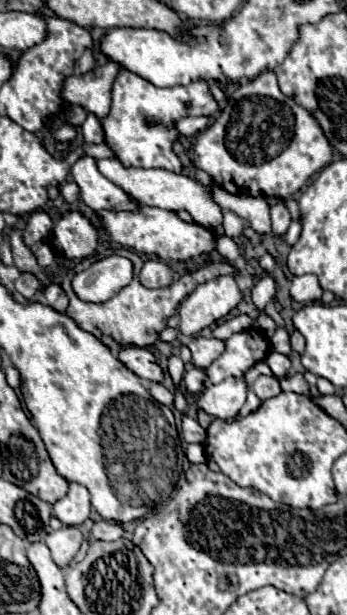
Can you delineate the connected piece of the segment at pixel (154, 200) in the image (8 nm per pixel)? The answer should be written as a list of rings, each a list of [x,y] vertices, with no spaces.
[[[98,159],[96,165],[106,179],[122,187],[128,195],[136,197],[140,203],[170,211],[188,211],[198,225],[210,229],[216,237],[224,235],[224,225],[222,225],[224,213],[222,209],[218,209],[216,201],[210,201],[210,185],[202,185],[196,179],[190,179],[186,175],[176,175],[166,169],[124,169],[118,159]]]

